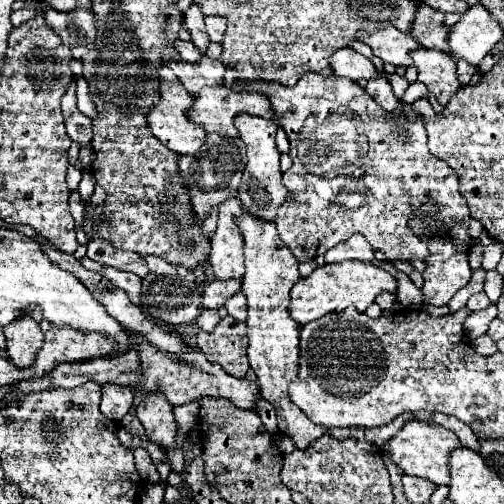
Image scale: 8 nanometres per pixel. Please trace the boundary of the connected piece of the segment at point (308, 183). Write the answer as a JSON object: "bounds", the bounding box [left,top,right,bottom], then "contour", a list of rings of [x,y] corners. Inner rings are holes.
{"bounds":[232,73,476,263],"contour":[[[318,73],[302,75],[300,83],[294,87],[258,79],[242,83],[234,81],[232,89],[268,97],[272,113],[282,119],[280,127],[288,135],[292,157],[292,167],[282,173],[282,183],[288,189],[290,199],[278,207],[274,223],[278,227],[280,239],[294,253],[298,263],[316,259],[316,255],[324,255],[330,247],[346,241],[354,233],[362,233],[372,249],[384,251],[390,261],[410,261],[412,257],[424,259],[428,255],[426,243],[412,235],[408,227],[408,215],[414,213],[414,207],[428,203],[430,199],[438,201],[440,205],[438,221],[442,221],[442,237],[458,243],[462,251],[470,251],[476,245],[476,241],[472,241],[468,235],[470,213],[458,191],[458,177],[444,161],[436,159],[428,151],[424,123],[420,123],[420,117],[414,115],[410,105],[406,105],[408,117],[404,107],[400,107],[394,115],[386,115],[386,111],[382,111],[382,107],[378,107],[374,99],[370,99],[370,95],[366,95],[366,91],[354,81],[334,75],[324,77]]]}

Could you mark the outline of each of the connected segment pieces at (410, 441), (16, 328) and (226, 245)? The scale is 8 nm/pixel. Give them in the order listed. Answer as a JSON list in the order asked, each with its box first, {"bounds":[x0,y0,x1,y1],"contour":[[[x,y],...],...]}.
[{"bounds":[386,421,462,485],"contour":[[[408,421],[400,433],[396,433],[388,443],[386,443],[386,455],[392,457],[392,461],[396,465],[402,467],[402,471],[406,475],[414,475],[414,477],[422,477],[428,479],[436,485],[450,485],[450,467],[448,467],[448,457],[454,449],[462,447],[460,439],[438,425],[430,425],[430,423],[420,423],[420,421]]]},{"bounds":[4,315,44,369],"contour":[[[20,315],[10,325],[6,325],[4,337],[6,337],[6,353],[20,369],[30,367],[30,363],[34,363],[34,355],[44,343],[44,333],[30,315]]]},{"bounds":[210,199,244,279],"contour":[[[228,199],[220,205],[220,217],[218,217],[218,227],[212,237],[212,251],[210,251],[210,265],[214,269],[214,275],[218,279],[242,279],[244,275],[244,239],[238,229],[238,215],[242,213],[242,205],[238,199]]]}]

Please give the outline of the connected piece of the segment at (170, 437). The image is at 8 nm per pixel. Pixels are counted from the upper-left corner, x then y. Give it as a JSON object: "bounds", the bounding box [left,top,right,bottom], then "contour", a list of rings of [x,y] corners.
{"bounds":[136,391,176,449],"contour":[[[162,391],[146,395],[136,407],[136,415],[146,429],[150,441],[162,445],[164,449],[174,447],[176,421],[172,413],[172,405]]]}

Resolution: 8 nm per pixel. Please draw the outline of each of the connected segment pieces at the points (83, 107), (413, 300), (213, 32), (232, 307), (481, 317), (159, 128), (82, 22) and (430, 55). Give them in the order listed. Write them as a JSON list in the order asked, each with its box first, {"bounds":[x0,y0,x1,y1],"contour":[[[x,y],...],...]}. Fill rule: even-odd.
[{"bounds":[76,77,98,119],"contour":[[[84,77],[76,79],[76,83],[78,83],[78,109],[80,109],[80,113],[84,113],[86,117],[94,119],[94,117],[98,115],[98,109],[96,109],[96,105],[94,105],[92,99],[90,99],[88,83],[86,83]]]},{"bounds":[380,263,422,307],"contour":[[[380,263],[380,265],[398,279],[398,291],[396,291],[396,295],[398,295],[398,301],[402,305],[406,305],[406,307],[410,307],[410,305],[412,307],[414,305],[422,305],[422,295],[418,295],[418,287],[408,279],[408,275],[400,273],[392,263]]]},{"bounds":[204,15,226,43],"contour":[[[210,15],[204,19],[206,21],[206,29],[208,35],[214,43],[222,43],[224,41],[224,31],[226,31],[226,19],[220,15]]]},{"bounds":[226,291,246,321],"contour":[[[238,291],[236,295],[232,295],[226,301],[226,309],[228,309],[228,315],[232,315],[236,321],[246,321],[246,297],[244,297],[244,293]]]},{"bounds":[466,305,496,339],"contour":[[[496,305],[486,307],[484,311],[474,311],[466,317],[466,333],[470,339],[476,339],[488,331],[488,323],[496,317]]]},{"bounds":[146,79,206,155],"contour":[[[160,79],[158,95],[158,103],[154,103],[146,113],[146,125],[150,127],[152,135],[160,139],[160,143],[164,143],[168,149],[180,155],[196,155],[204,143],[206,131],[202,131],[202,127],[196,127],[196,123],[190,123],[190,119],[186,119],[186,107],[190,107],[192,95],[182,87],[182,83],[178,83],[178,79]]]},{"bounds":[42,5,98,59],"contour":[[[44,5],[42,13],[62,43],[72,49],[74,59],[82,59],[82,49],[94,49],[98,33],[96,15],[90,9],[78,7],[74,11],[56,11],[54,7]]]},{"bounds":[410,47,460,105],"contour":[[[418,47],[410,57],[418,69],[418,81],[424,83],[442,105],[446,105],[450,97],[460,89],[456,77],[456,61],[440,49],[426,47]]]}]

